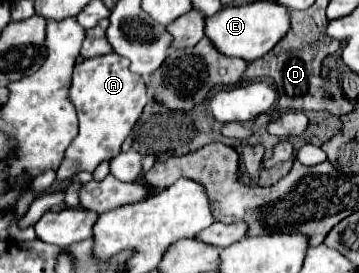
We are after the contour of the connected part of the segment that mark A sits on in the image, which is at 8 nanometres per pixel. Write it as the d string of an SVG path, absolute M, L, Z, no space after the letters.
M116 53L84 59L74 67L70 99L78 111L78 135L66 149L64 161L56 171L56 179L66 179L80 171L94 171L102 161L114 159L122 151L124 139L130 135L144 105L148 103L144 79L128 69L128 61Z

